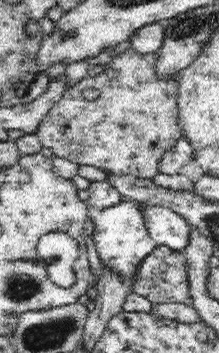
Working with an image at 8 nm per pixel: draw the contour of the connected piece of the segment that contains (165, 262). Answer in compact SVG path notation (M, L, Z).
M157 245L142 261L132 291L149 300L152 305L191 305L193 299L187 277L187 264L181 251Z

